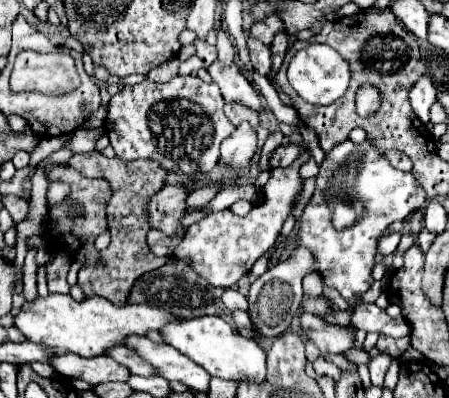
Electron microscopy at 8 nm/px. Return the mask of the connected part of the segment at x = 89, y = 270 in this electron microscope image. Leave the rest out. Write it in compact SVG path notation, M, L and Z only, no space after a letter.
M96 150L74 154L68 164L82 176L106 178L112 186L112 200L108 204L108 230L112 234L112 242L106 250L100 252L100 262L80 270L78 286L86 296L102 296L112 304L124 304L126 294L130 292L130 286L138 276L166 264L166 258L156 258L146 244L146 234L150 230L150 224L146 220L146 202L164 186L166 170L150 160L124 162L120 158L106 158Z

